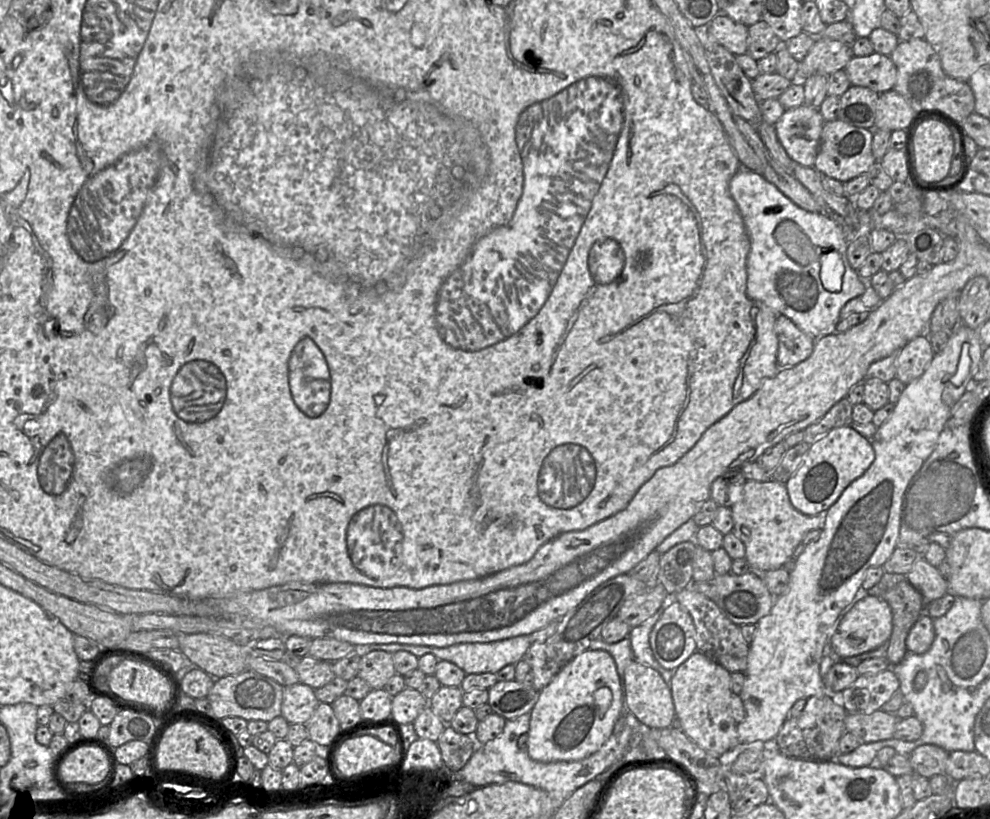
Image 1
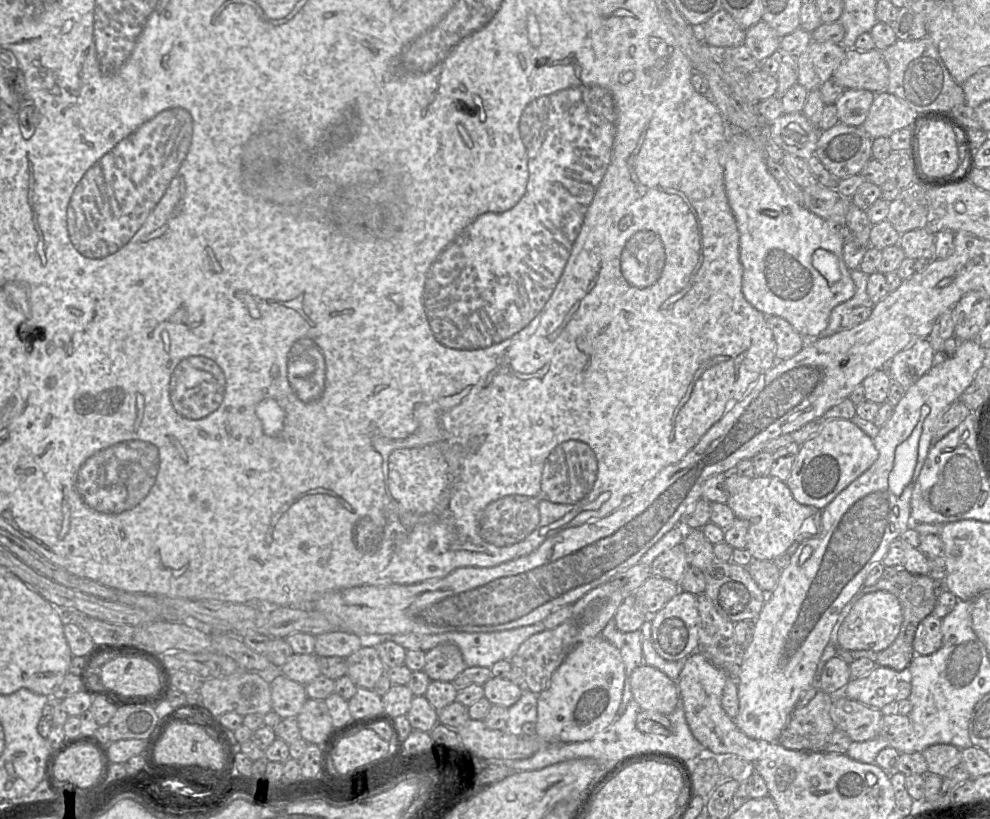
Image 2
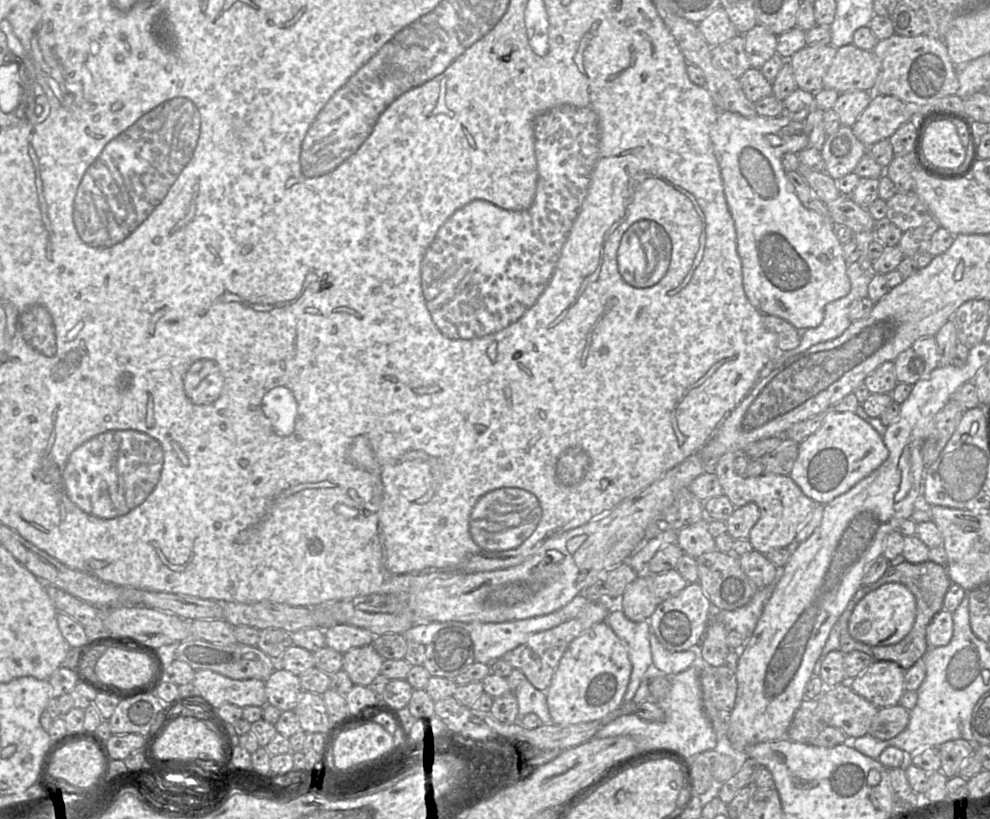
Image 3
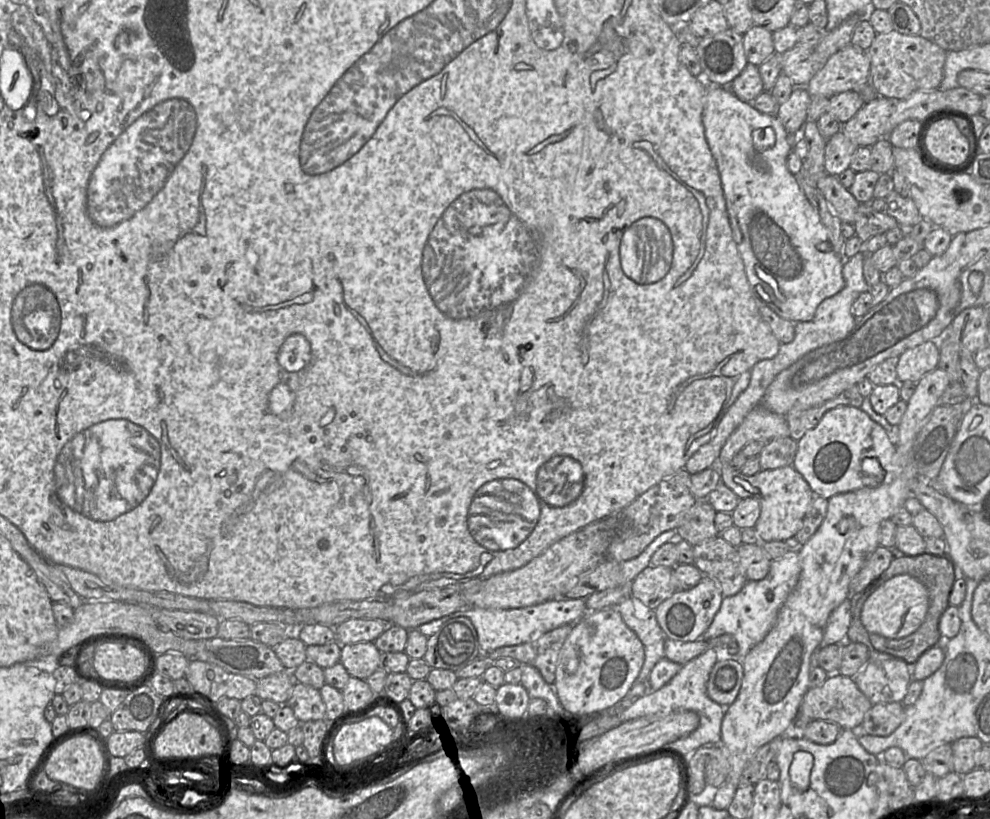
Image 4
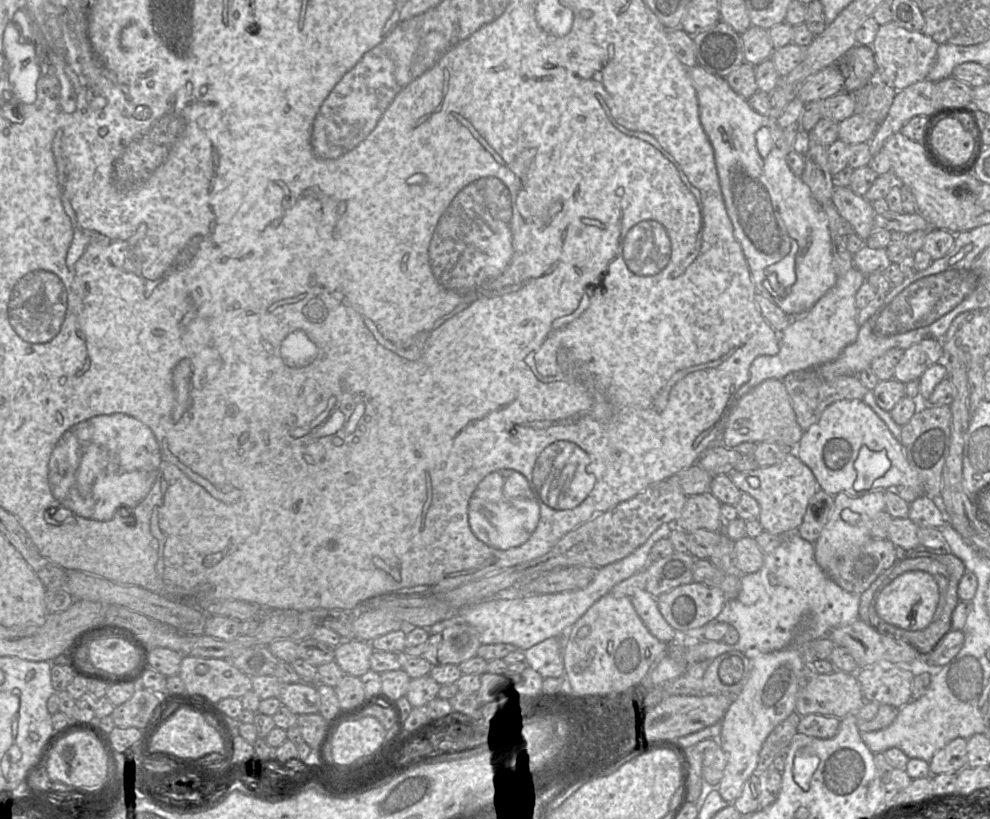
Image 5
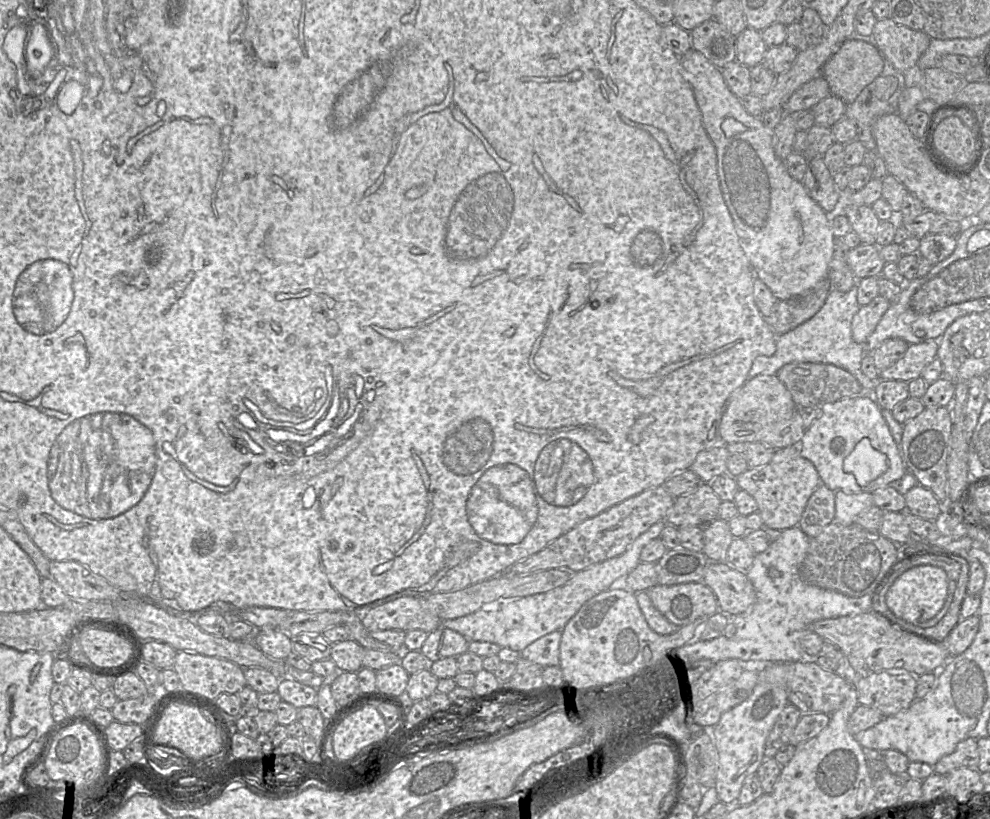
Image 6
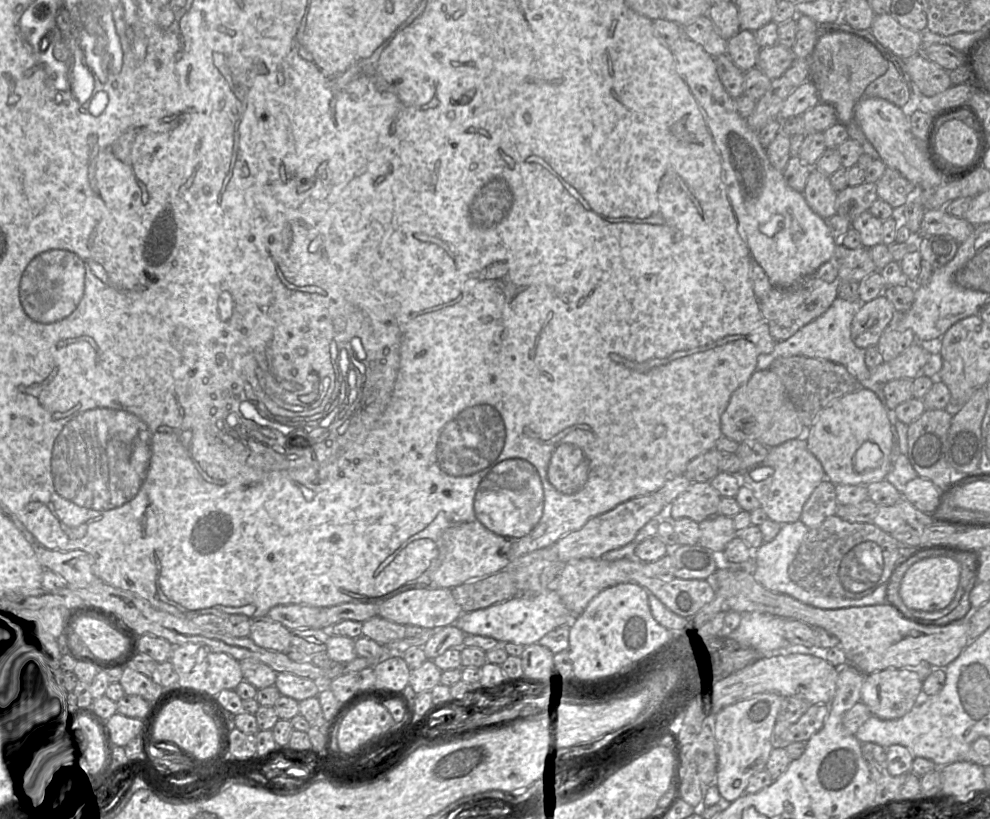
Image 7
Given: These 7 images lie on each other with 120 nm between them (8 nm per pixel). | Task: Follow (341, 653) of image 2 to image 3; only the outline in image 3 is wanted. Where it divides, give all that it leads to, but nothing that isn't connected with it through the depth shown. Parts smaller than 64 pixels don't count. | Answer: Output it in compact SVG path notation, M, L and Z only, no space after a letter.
M337 624L324 633L326 647L342 654L356 647L372 645L375 639L370 631L350 624Z

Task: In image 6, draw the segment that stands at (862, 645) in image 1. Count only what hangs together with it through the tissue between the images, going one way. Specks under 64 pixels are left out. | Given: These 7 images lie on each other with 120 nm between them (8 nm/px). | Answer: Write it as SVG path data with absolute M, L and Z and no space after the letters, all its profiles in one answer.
M919 565L899 576L886 593L886 604L891 612L906 622L917 625L933 618L943 607L948 593L946 572L939 567Z

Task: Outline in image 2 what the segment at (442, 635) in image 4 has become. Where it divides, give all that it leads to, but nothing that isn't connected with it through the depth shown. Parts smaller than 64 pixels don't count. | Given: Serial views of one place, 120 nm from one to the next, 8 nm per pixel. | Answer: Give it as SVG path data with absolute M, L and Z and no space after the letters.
M439 644L426 652L424 672L431 681L452 682L466 668L460 650L454 644Z

